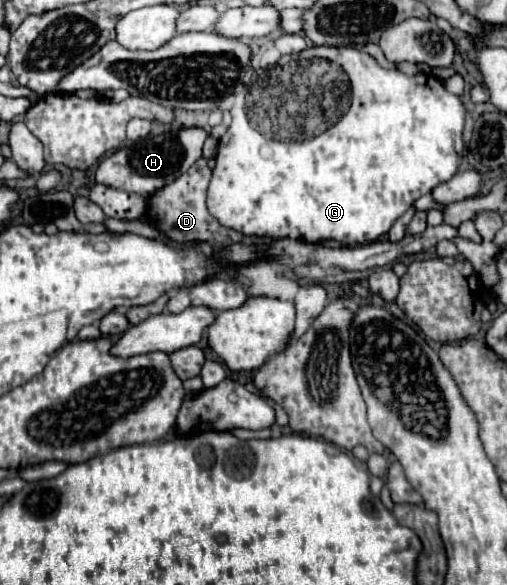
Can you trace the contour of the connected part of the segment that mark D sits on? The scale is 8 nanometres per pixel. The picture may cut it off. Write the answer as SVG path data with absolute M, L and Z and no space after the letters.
M201 157L197 163L193 163L193 167L183 173L179 179L175 179L171 185L159 189L155 195L151 195L147 199L147 205L151 207L151 213L155 215L157 225L161 227L161 233L167 237L167 241L177 243L177 245L197 245L197 243L207 243L213 249L231 245L231 243L267 243L265 237L245 237L243 233L237 233L233 229L225 229L219 225L219 221L215 217L209 215L207 207L205 207L205 193L207 193L207 185L211 179L211 169L207 167L207 161Z

